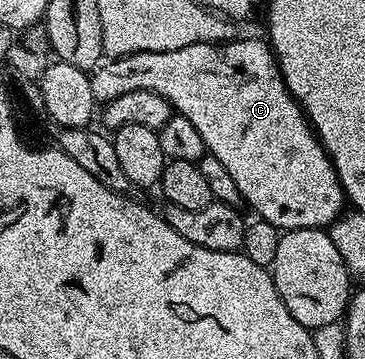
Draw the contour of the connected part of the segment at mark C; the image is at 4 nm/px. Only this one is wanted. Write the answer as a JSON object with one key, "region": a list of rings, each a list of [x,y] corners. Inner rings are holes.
{"region":[[[238,37],[217,45],[197,43],[164,53],[141,51],[135,55],[111,58],[90,75],[90,84],[95,100],[102,105],[132,89],[160,93],[160,97],[167,99],[177,114],[192,121],[200,137],[204,137],[207,152],[214,155],[216,161],[222,162],[224,169],[228,169],[232,181],[236,181],[236,189],[240,189],[243,204],[247,208],[250,206],[257,218],[271,223],[273,227],[282,231],[295,231],[301,227],[326,229],[347,206],[346,193],[330,154],[322,147],[310,120],[282,80],[278,61],[265,38]]]}

